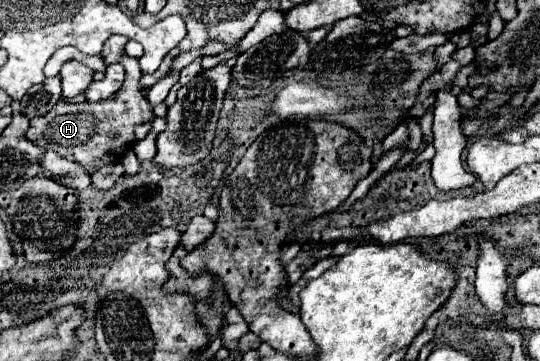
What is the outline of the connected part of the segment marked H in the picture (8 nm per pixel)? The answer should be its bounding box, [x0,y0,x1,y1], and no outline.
[24,58,154,172]

